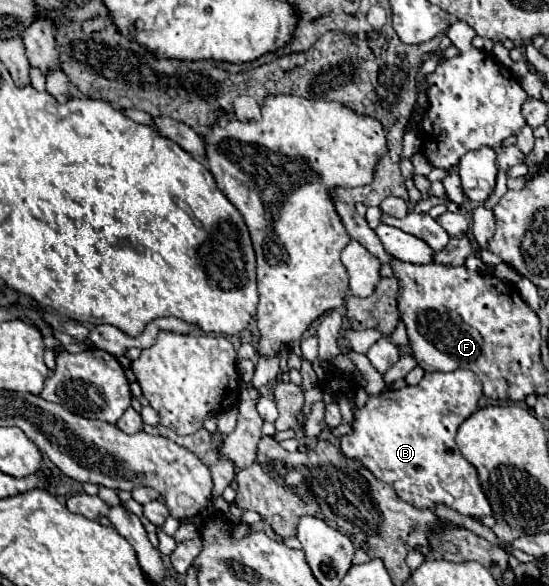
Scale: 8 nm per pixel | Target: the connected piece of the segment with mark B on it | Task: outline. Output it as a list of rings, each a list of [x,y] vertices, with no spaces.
[[[457,369],[457,371],[451,371],[451,373],[425,373],[425,377],[421,379],[419,385],[415,387],[403,387],[403,389],[397,389],[397,391],[383,391],[375,397],[369,397],[369,401],[365,403],[363,409],[357,409],[353,407],[353,413],[355,413],[355,425],[353,425],[353,433],[347,435],[347,437],[341,437],[341,451],[345,453],[345,457],[349,459],[359,459],[377,479],[389,483],[403,501],[409,501],[411,505],[415,507],[429,507],[433,509],[437,503],[443,503],[463,515],[471,515],[471,517],[485,517],[485,515],[491,515],[491,509],[489,509],[489,503],[485,501],[485,495],[481,493],[481,487],[479,487],[479,481],[477,481],[477,471],[473,469],[473,465],[469,465],[469,461],[465,461],[465,457],[461,457],[461,451],[457,449],[457,443],[455,443],[455,435],[457,435],[457,429],[461,427],[461,421],[469,419],[475,411],[477,411],[477,401],[481,397],[481,381],[477,379],[477,375],[473,371],[465,371],[465,369]]]

